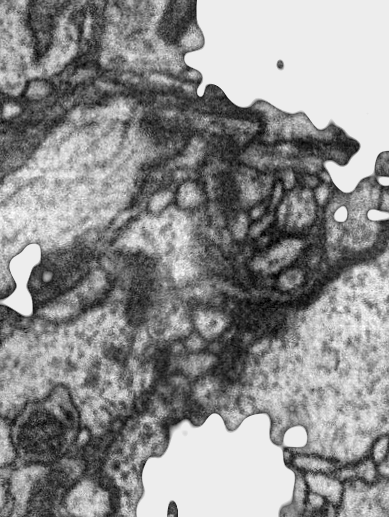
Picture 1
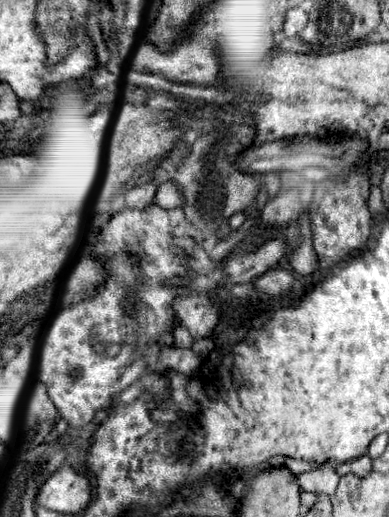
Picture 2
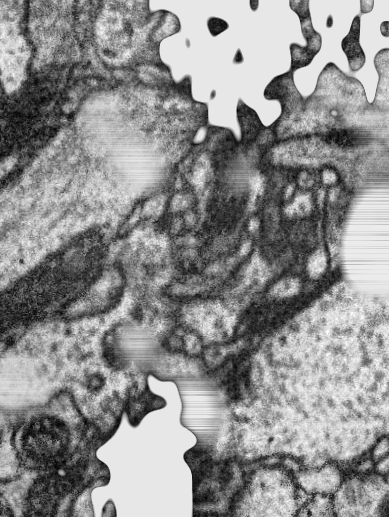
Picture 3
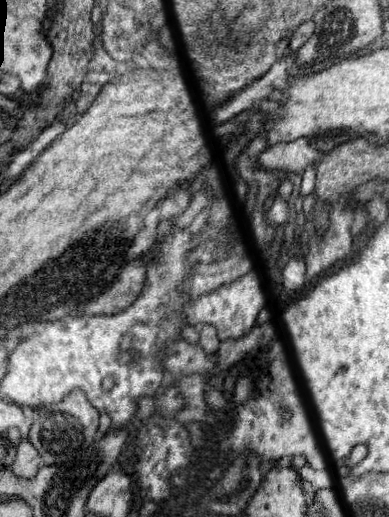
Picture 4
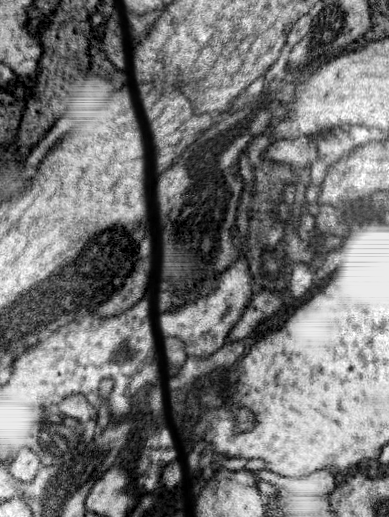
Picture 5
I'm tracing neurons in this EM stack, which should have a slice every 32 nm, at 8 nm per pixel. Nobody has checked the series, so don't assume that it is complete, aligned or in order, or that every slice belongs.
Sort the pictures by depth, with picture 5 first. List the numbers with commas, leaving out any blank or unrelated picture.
5, 4, 3, 2, 1

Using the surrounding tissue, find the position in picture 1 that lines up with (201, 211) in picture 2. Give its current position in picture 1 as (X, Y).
(218, 210)

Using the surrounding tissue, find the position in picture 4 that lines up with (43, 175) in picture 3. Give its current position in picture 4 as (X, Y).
(49, 175)

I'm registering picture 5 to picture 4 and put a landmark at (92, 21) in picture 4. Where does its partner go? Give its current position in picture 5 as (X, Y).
(94, 26)

